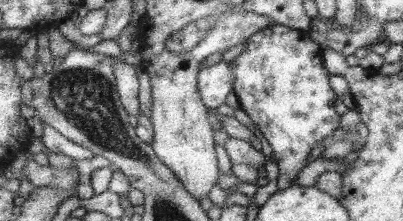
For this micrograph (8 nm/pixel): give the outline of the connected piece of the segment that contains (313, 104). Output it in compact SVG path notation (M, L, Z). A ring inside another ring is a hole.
M269 23L269 27L249 37L249 43L231 63L233 93L237 95L239 109L259 127L263 139L273 151L275 165L279 167L277 191L291 187L293 179L307 165L311 149L333 135L341 127L341 117L335 113L333 103L337 95L329 89L329 71L323 63L323 51L309 39L307 31Z

